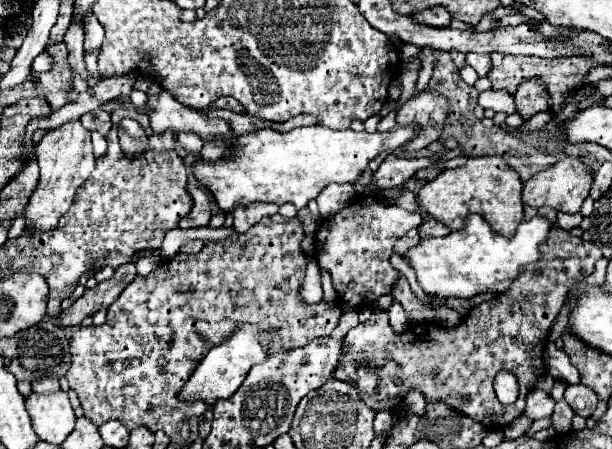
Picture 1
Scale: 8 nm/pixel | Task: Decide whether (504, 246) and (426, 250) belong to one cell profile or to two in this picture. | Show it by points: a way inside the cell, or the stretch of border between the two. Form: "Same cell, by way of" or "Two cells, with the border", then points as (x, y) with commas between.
Same cell, by way of (475, 266), (434, 253)

